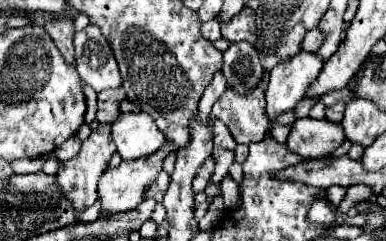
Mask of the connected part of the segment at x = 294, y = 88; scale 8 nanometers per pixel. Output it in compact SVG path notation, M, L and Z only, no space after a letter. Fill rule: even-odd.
M299 51L271 69L271 79L265 89L267 115L271 115L271 123L279 113L295 109L295 105L303 99L303 89L315 81L321 67L323 59L317 53Z

